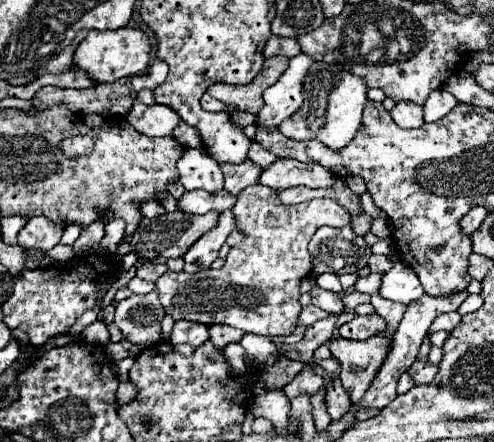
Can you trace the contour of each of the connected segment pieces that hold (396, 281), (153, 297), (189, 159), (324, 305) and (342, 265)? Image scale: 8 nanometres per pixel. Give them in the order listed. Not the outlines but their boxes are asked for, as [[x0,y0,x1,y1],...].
[[378,261,424,305],[114,291,166,345],[176,149,224,191],[310,287,346,315],[310,225,372,273]]

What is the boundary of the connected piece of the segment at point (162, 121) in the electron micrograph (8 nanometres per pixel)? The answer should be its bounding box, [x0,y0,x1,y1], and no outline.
[126,103,180,137]

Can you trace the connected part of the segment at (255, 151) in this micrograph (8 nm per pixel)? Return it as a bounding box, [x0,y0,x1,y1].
[248,143,278,169]

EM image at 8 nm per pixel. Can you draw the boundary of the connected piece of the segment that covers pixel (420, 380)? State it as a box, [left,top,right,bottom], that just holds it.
[408,359,438,385]

